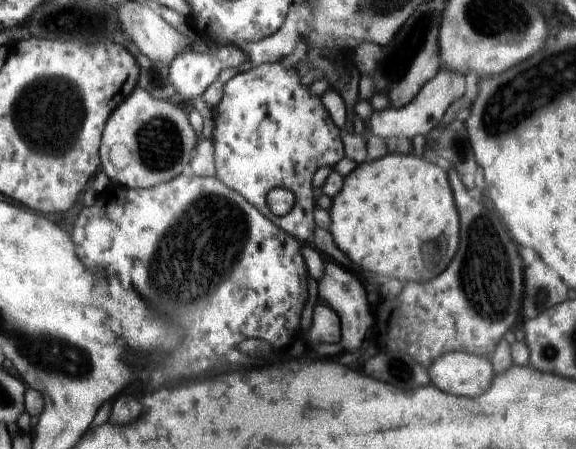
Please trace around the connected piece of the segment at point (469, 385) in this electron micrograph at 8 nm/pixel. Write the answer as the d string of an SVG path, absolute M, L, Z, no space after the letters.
M465 352L443 354L429 366L427 372L431 384L435 384L439 390L445 388L445 392L449 394L471 398L483 394L495 374L487 358Z

